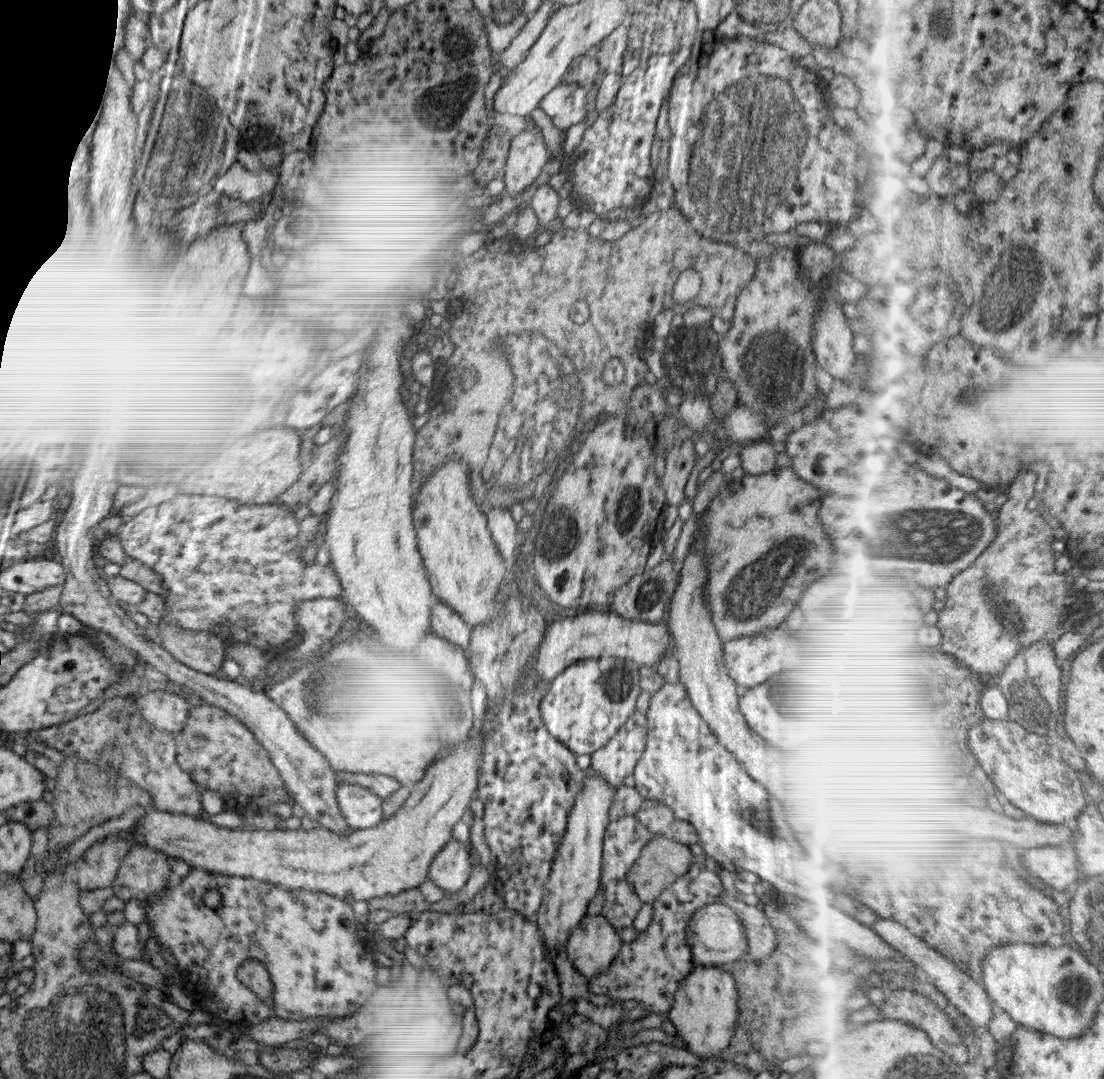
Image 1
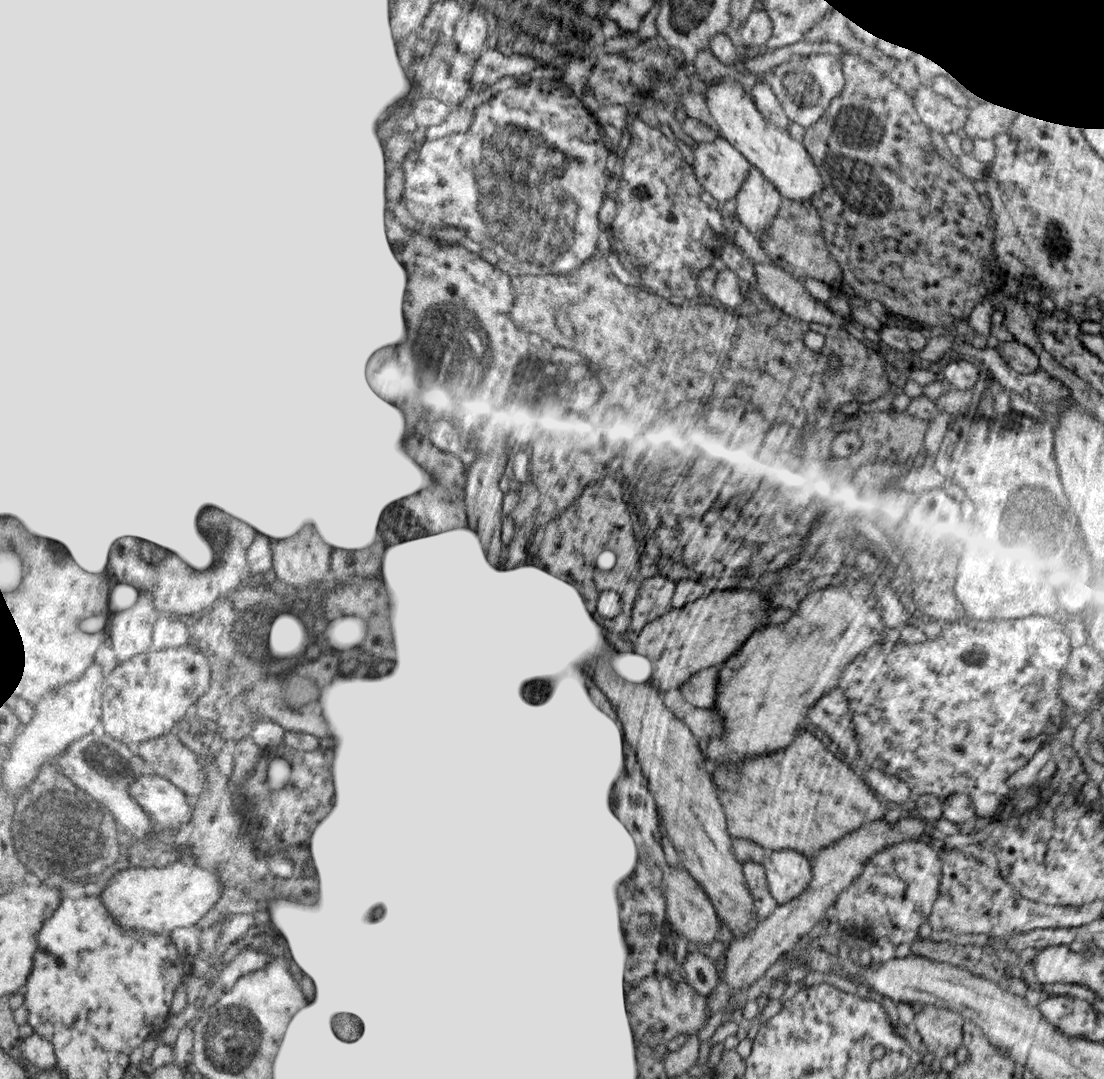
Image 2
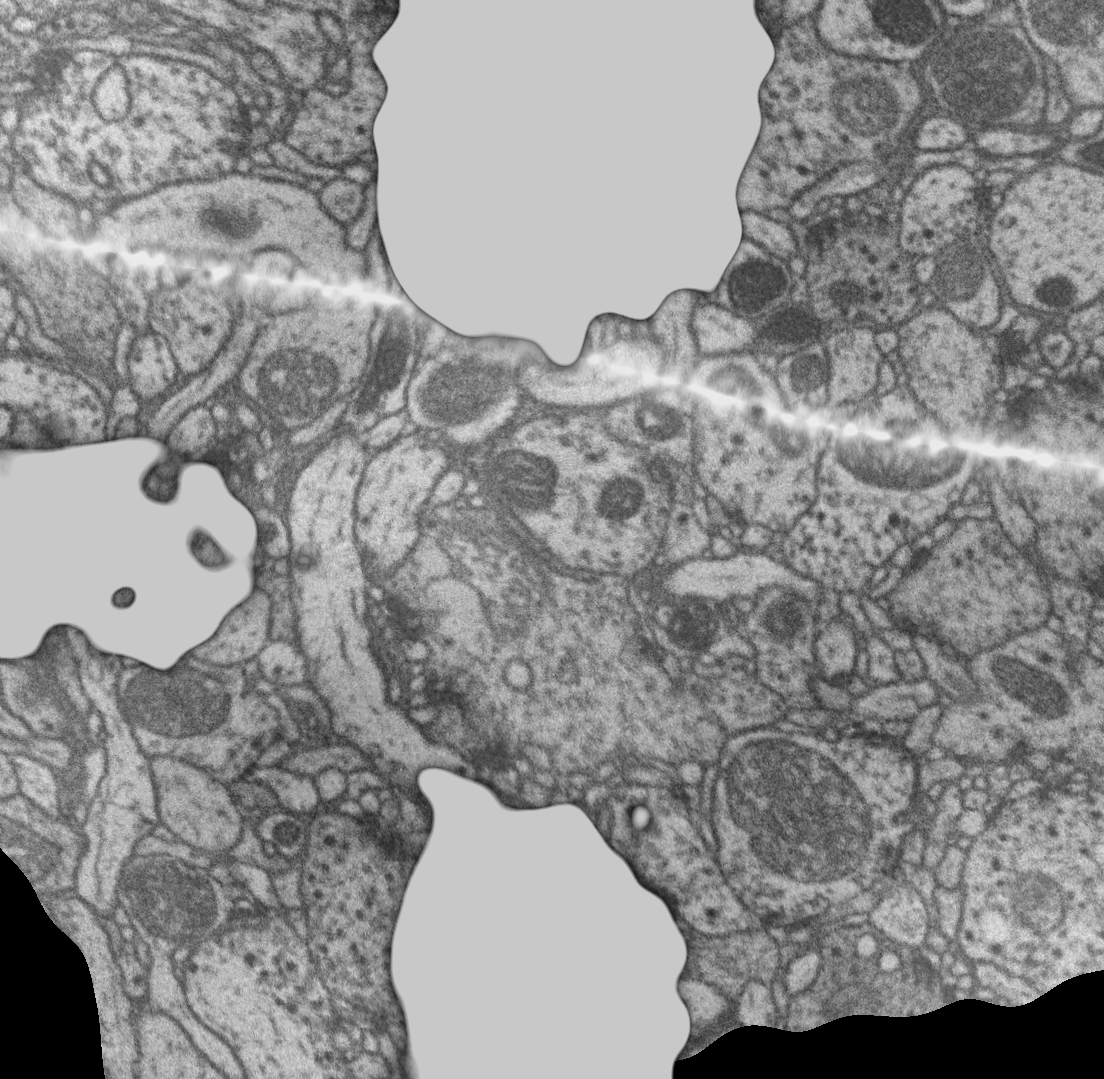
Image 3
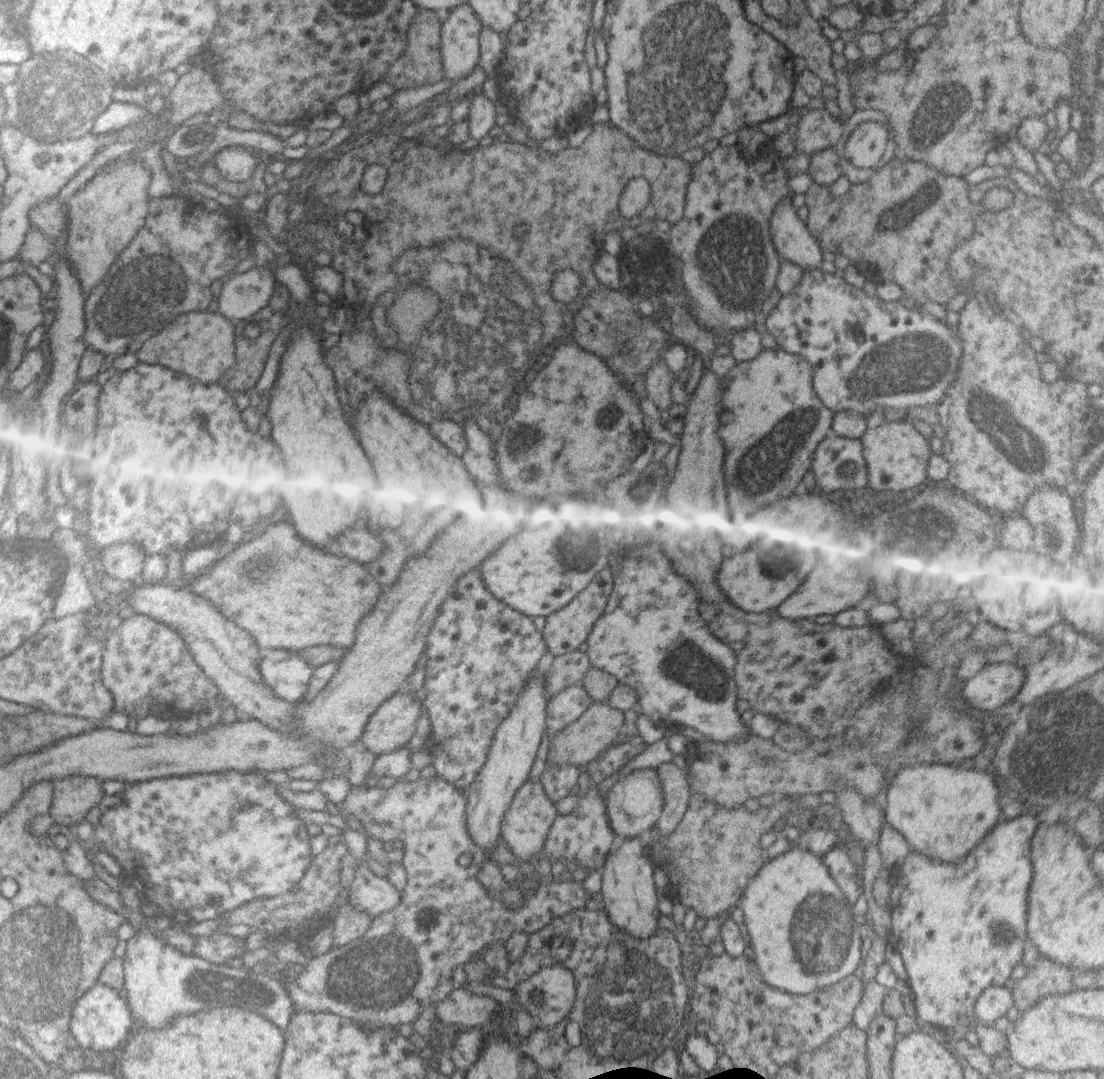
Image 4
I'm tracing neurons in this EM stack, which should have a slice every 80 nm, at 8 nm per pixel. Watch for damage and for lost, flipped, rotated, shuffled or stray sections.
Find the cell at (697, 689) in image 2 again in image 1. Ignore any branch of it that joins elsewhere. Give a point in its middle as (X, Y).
(443, 623)

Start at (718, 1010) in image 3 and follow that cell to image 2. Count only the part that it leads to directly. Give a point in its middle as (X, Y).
(784, 161)

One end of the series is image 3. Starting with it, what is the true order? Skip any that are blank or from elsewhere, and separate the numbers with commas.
3, 1, 4, 2

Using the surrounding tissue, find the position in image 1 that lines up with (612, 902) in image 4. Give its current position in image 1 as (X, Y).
(684, 1035)

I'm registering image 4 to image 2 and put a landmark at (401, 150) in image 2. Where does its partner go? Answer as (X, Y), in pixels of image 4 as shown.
(794, 48)

